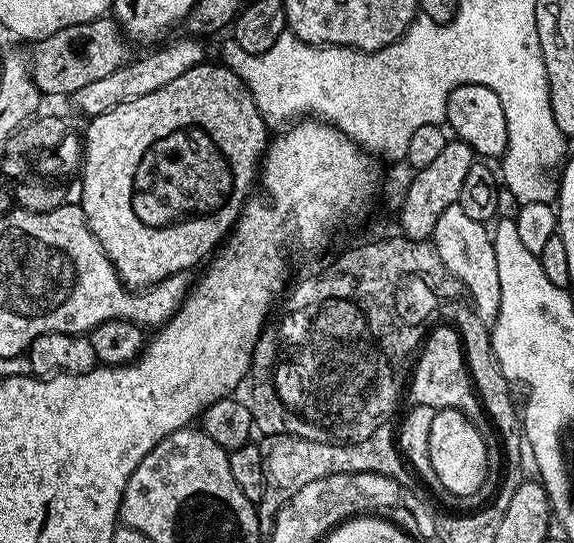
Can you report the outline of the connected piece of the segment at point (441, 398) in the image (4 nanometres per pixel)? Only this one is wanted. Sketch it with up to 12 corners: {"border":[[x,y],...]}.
{"border":[[462,333],[425,336],[411,368],[413,404],[454,408],[487,446],[483,506],[507,460],[473,387]]}

